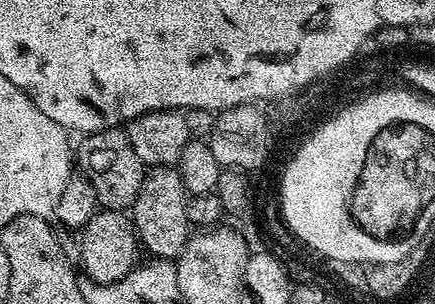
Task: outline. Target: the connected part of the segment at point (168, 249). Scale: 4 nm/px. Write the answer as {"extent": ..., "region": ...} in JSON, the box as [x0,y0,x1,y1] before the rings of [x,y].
{"extent":[133,166,189,260],"region":[[[174,166],[153,167],[144,174],[143,184],[133,204],[133,226],[138,242],[142,246],[144,243],[154,258],[174,260],[181,254],[189,238],[189,224],[185,213],[187,196],[188,192]]]}

